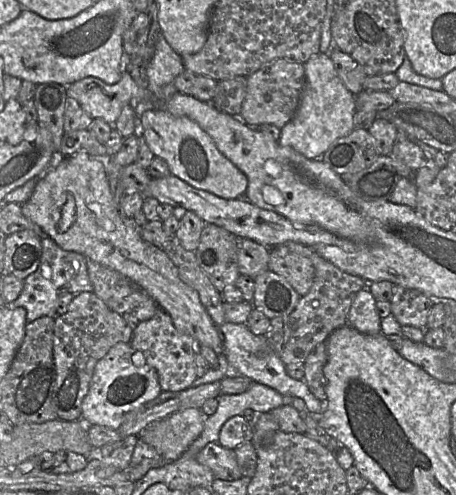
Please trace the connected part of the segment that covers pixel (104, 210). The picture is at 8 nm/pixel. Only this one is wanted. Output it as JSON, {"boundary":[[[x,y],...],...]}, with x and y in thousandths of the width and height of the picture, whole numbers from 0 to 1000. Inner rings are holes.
{"boundary":[[[178,305],[154,315],[127,317],[114,337],[83,358],[88,360],[70,394],[46,412],[46,420],[50,434],[83,455],[96,477],[110,479],[138,505],[173,511],[261,549],[316,586],[349,622],[375,640],[395,673],[421,681],[439,699],[461,701],[476,717],[489,713],[485,673],[441,612],[434,592],[395,564],[388,541],[357,505],[311,483],[307,461],[294,440],[281,440],[259,426],[224,319]]]}

